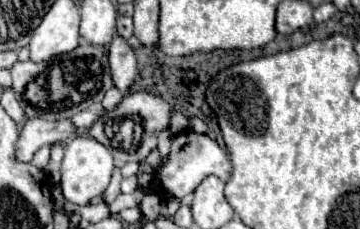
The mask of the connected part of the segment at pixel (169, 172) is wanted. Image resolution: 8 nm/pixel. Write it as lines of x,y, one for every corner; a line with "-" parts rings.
181,131
173,137
171,141
171,153
167,155
167,163
161,165
161,169
155,175
155,189
159,185
159,193
165,199
177,197
183,199
185,195
193,193
195,187
207,177
207,175
215,175
223,181
229,179
231,175
231,163
229,163
229,155
217,145
217,141
213,141
211,137
207,137
205,133
195,133
195,131

